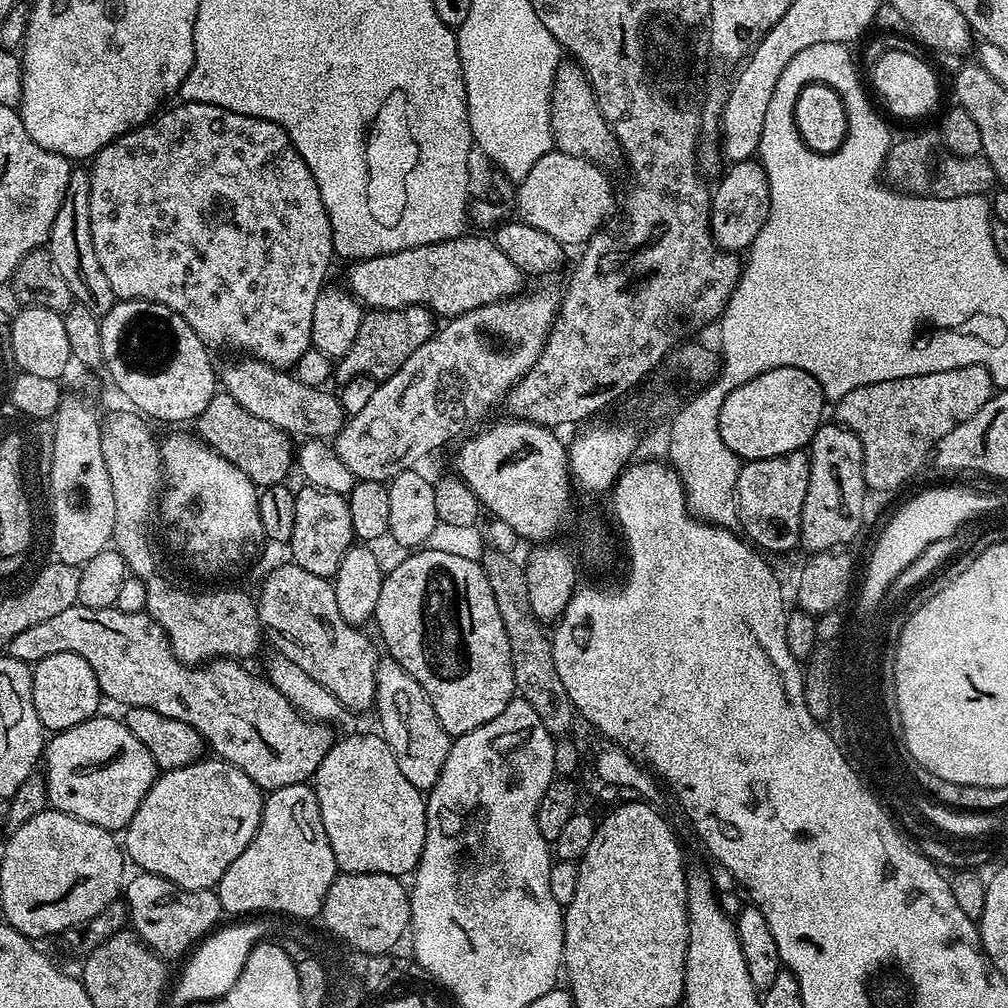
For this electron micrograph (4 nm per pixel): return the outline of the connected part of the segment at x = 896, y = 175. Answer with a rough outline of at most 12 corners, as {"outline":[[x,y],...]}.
{"outline":[[939,131],[897,139],[893,189],[939,200],[997,187],[984,155],[955,156]]}

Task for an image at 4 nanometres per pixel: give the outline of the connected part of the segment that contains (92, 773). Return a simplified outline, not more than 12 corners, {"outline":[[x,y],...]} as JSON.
{"outline":[[97,714],[42,753],[55,811],[123,830],[158,769]]}

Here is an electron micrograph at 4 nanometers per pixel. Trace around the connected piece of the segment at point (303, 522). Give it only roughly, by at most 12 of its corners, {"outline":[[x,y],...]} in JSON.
{"outline":[[296,492],[291,559],[335,577],[353,544],[345,497]]}

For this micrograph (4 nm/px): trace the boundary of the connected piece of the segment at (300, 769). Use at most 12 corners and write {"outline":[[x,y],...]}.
{"outline":[[75,603],[7,655],[73,652],[128,708],[194,726],[262,790],[333,730],[239,660],[183,664],[147,611]]}

